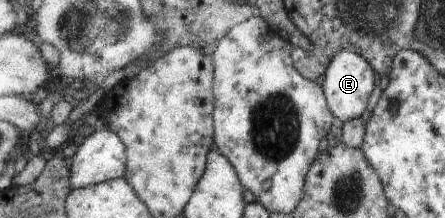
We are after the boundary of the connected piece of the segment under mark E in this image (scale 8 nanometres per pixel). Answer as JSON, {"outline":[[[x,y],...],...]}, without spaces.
{"outline":[[[339,49],[339,52],[331,58],[327,72],[323,74],[322,85],[324,85],[324,94],[328,99],[328,106],[336,118],[349,121],[360,119],[360,116],[364,114],[364,110],[368,106],[368,98],[370,98],[374,86],[377,85],[374,84],[374,70],[370,68],[370,65],[363,56],[348,49]]]}

